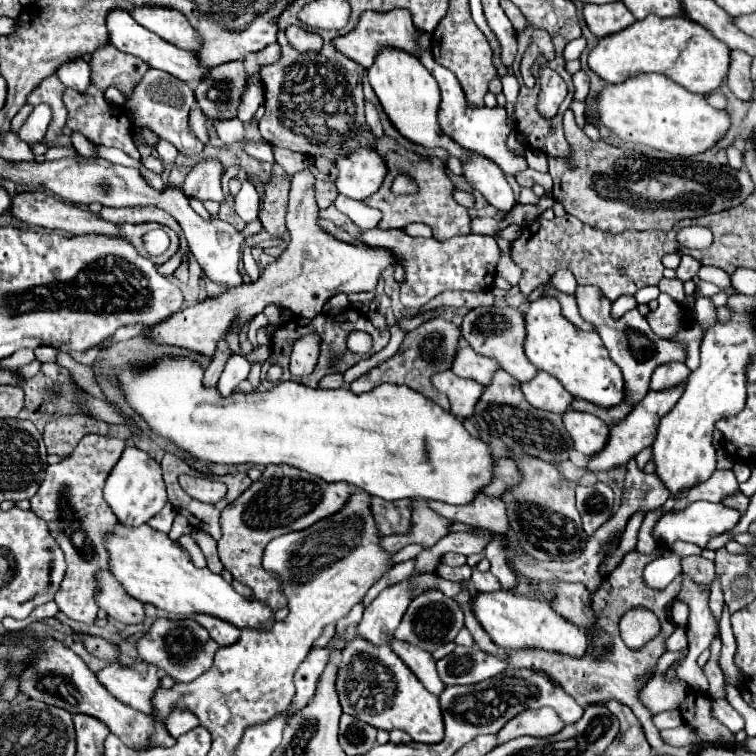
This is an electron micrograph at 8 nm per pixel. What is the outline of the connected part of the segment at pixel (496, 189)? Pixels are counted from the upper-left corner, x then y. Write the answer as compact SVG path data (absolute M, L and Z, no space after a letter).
M473 152L473 158L463 162L463 170L465 180L475 190L479 190L499 212L509 212L517 204L511 186L507 184L501 168L495 162Z

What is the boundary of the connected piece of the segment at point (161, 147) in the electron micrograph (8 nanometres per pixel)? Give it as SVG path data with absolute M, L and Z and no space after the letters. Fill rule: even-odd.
M157 140L157 144L155 144L155 150L157 150L157 154L159 154L159 158L163 160L163 164L167 164L167 166L173 166L175 164L175 158L177 158L177 148L171 144L171 142L167 142L167 140Z

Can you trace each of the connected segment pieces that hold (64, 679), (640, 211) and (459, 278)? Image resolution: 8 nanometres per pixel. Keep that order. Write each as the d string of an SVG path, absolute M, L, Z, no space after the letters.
M45 640L43 654L37 656L37 660L21 672L19 682L21 682L21 692L33 700L53 704L71 714L87 714L87 716L101 720L115 736L121 738L121 742L125 746L129 746L133 750L149 750L155 746L173 746L175 744L175 738L167 732L163 722L157 722L153 716L137 712L131 706L119 702L95 678L95 672L91 672L75 652L71 652L69 648L65 648L59 642Z
M571 110L565 112L563 126L573 154L571 162L549 158L553 200L559 202L567 214L609 234L629 228L671 230L683 218L697 218L735 208L755 190L747 170L733 170L729 166L715 168L705 162L687 162L683 158L659 160L629 148L611 146L603 140L593 142L575 124Z
M365 230L363 242L373 248L383 248L395 256L395 260L405 268L405 280L401 284L403 306L417 310L431 298L445 290L489 290L495 280L495 266L501 256L495 238L491 236L455 236L447 242L435 242L435 238L411 238L403 230Z

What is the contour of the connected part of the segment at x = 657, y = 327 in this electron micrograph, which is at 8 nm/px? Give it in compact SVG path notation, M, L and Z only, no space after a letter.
M661 294L659 308L655 312L647 314L647 322L659 338L671 338L685 320L687 320L687 314L685 314L683 306L679 306L667 294Z

